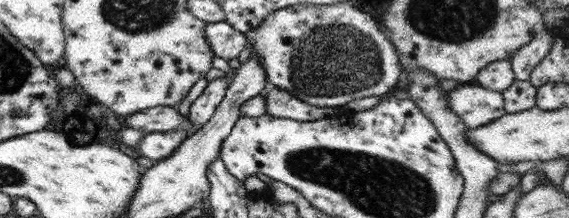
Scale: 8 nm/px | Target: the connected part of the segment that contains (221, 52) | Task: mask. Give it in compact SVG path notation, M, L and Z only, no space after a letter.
M225 21L209 22L205 24L205 39L209 43L210 50L219 60L229 61L239 56L245 46L245 35Z

